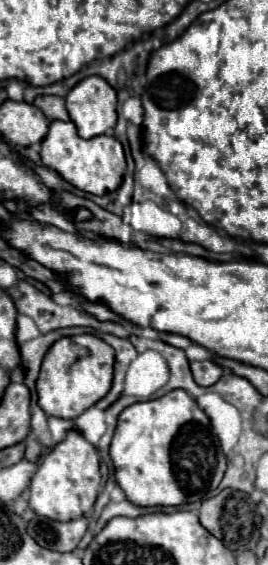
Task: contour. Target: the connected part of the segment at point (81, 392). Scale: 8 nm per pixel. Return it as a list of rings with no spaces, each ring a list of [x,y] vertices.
[[[93,334],[57,340],[45,354],[41,366],[37,382],[39,406],[45,410],[47,416],[75,420],[79,414],[83,414],[89,406],[105,398],[105,394],[109,392],[113,382],[113,362],[115,362],[113,348]]]

